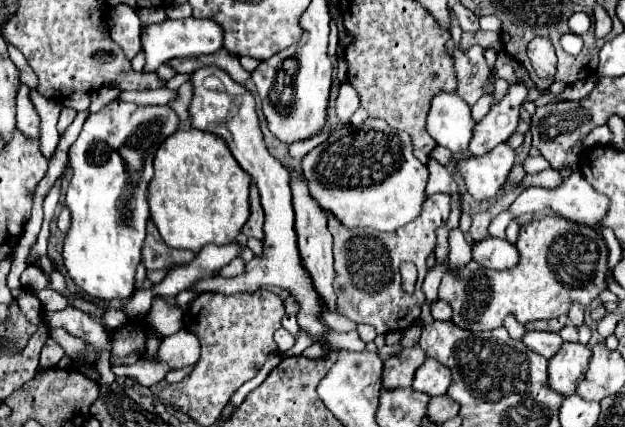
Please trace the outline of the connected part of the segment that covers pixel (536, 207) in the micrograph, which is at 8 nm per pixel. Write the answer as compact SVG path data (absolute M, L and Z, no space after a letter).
M575 170L575 172L571 172L571 174L563 180L563 184L561 184L559 188L555 188L555 190L525 188L525 190L519 194L519 198L513 202L513 206L511 206L507 212L501 212L501 214L491 222L489 232L491 232L493 236L501 236L501 234L505 232L507 224L513 220L513 216L531 212L531 214L535 214L537 218L541 218L541 216L549 214L549 210L553 210L553 214L559 214L559 216L569 218L569 220L573 220L573 222L583 222L583 224L593 226L593 224L601 222L601 218L603 218L605 212L607 212L607 206L609 206L609 200L607 200L603 194L599 194L599 192L583 178L583 174L581 174L579 170Z

